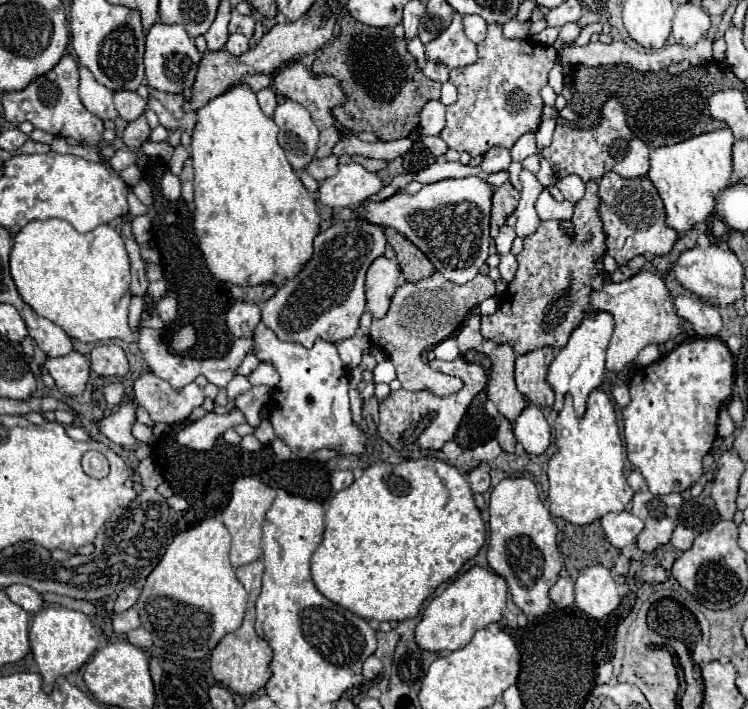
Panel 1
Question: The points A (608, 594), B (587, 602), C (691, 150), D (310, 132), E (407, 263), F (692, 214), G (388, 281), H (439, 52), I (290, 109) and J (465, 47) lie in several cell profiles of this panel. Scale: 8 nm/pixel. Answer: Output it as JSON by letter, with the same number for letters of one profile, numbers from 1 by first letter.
{"A":1,"B":1,"C":2,"D":3,"E":4,"F":2,"G":5,"H":6,"I":3,"J":6}

